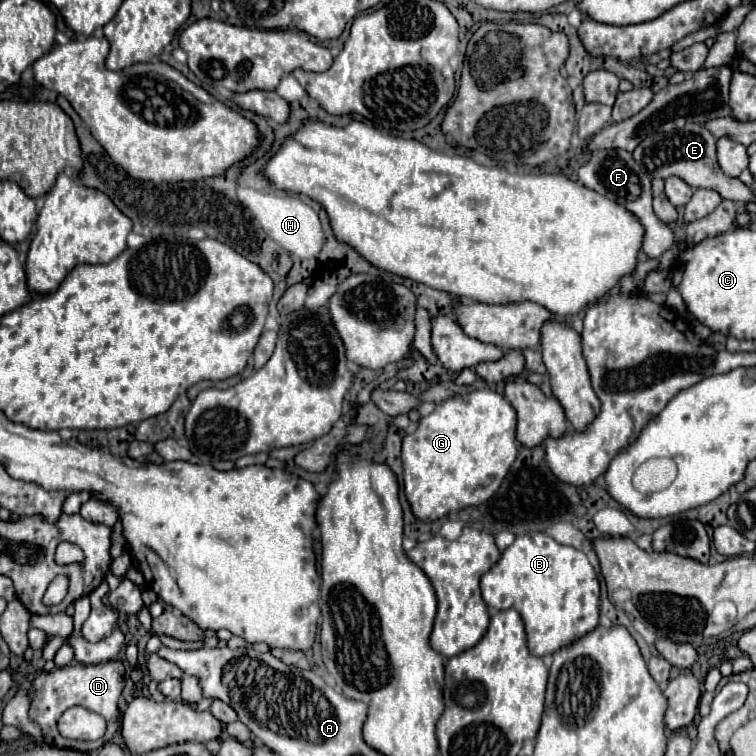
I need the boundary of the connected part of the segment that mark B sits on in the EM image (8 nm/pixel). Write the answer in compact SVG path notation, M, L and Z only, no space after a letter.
M543 532L517 536L499 562L481 576L481 594L495 610L515 608L527 630L527 644L535 656L557 652L599 624L599 580L585 552L559 544Z

